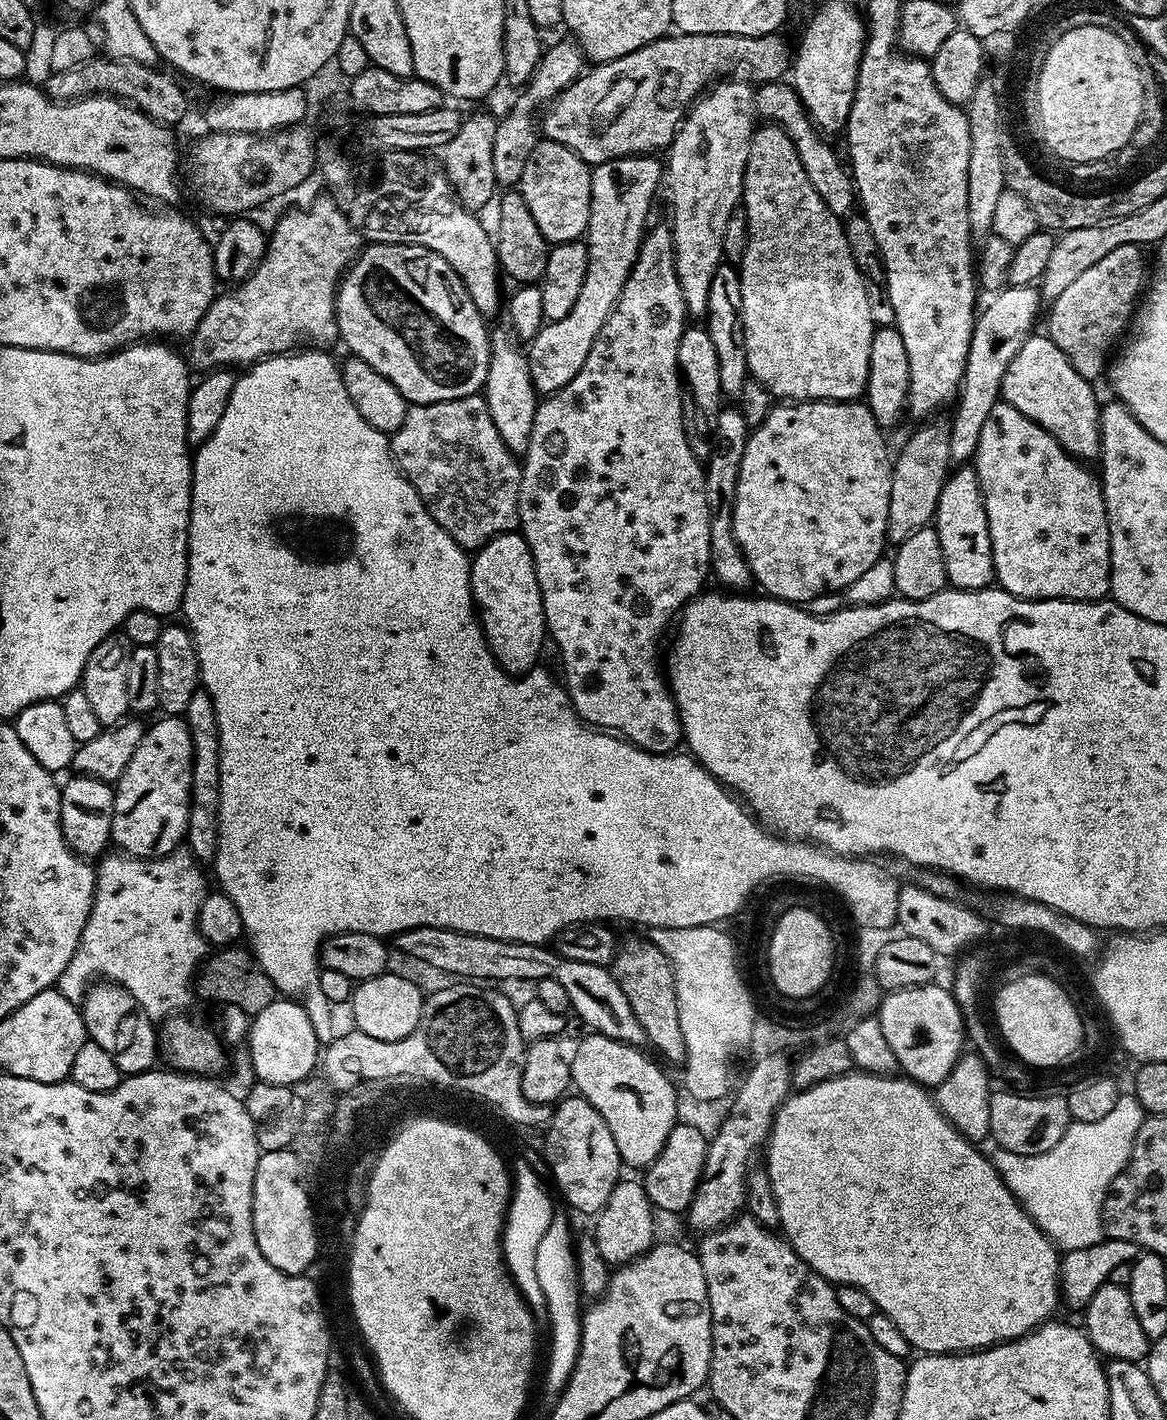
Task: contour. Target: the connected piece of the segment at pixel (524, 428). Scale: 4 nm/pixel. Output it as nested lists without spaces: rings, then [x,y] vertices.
[[[493,327],[490,332],[492,357],[488,363],[482,395],[490,410],[490,418],[494,418],[494,426],[498,426],[498,434],[502,436],[502,442],[506,444],[508,451],[523,454],[528,451],[530,434],[534,430],[538,393],[530,378],[525,349],[518,343],[515,335],[507,327],[504,328]]]

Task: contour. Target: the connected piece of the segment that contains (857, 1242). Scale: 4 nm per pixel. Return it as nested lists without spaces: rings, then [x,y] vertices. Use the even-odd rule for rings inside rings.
[[[853,1070],[844,1076],[838,1078],[830,1078],[826,1082],[818,1082],[809,1088],[802,1088],[793,1091],[785,1100],[783,1106],[776,1111],[776,1116],[772,1120],[772,1131],[768,1133],[766,1141],[766,1153],[768,1152],[768,1165],[766,1171],[772,1189],[774,1190],[774,1198],[778,1202],[778,1214],[780,1215],[780,1228],[789,1244],[792,1245],[798,1255],[810,1265],[822,1279],[828,1281],[833,1286],[847,1286],[849,1288],[860,1288],[866,1294],[870,1294],[870,1298],[876,1304],[879,1311],[886,1314],[886,1318],[890,1318],[890,1322],[894,1322],[894,1326],[898,1326],[898,1330],[902,1330],[902,1335],[906,1338],[906,1342],[917,1353],[920,1354],[967,1354],[970,1352],[979,1352],[985,1348],[994,1348],[998,1344],[1004,1344],[1008,1340],[1016,1340],[1020,1336],[1025,1336],[1027,1332],[1033,1332],[1035,1328],[1039,1328],[1056,1312],[1056,1307],[1062,1304],[1062,1293],[1060,1291],[1060,1261],[1061,1253],[1055,1244],[1048,1239],[1046,1233],[1037,1226],[1031,1218],[1026,1214],[1026,1210],[1014,1198],[1014,1194],[1004,1184],[1004,1180],[998,1174],[998,1170],[992,1165],[991,1159],[987,1155],[983,1156],[979,1152],[977,1145],[973,1141],[966,1139],[961,1132],[956,1129],[950,1121],[940,1112],[935,1099],[930,1095],[929,1089],[925,1085],[916,1083],[915,1080],[909,1080],[900,1074],[890,1076],[875,1076],[873,1072],[862,1072]]]

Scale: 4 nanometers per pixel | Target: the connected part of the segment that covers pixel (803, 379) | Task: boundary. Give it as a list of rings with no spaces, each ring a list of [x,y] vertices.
[[[765,123],[763,127],[757,127],[753,131],[750,154],[746,158],[742,207],[748,219],[748,245],[744,251],[743,260],[738,264],[740,289],[742,290],[742,326],[744,327],[744,345],[746,346],[749,377],[760,382],[772,398],[779,398],[784,402],[799,402],[801,400],[859,401],[865,395],[868,387],[870,342],[877,329],[877,325],[873,324],[870,318],[870,302],[866,302],[868,281],[860,273],[860,267],[856,265],[856,260],[852,256],[848,245],[848,233],[841,217],[835,216],[826,206],[826,202],[822,202],[818,190],[814,190],[814,186],[810,186],[810,178],[806,178],[806,170],[798,158],[798,150],[792,139],[776,124]]]

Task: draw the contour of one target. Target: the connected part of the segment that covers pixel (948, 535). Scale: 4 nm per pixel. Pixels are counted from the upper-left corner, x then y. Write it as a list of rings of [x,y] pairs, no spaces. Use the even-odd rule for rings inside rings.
[[[960,466],[945,480],[934,517],[934,527],[942,542],[942,558],[946,566],[948,584],[973,592],[993,583],[992,539],[984,509],[984,496],[980,493],[980,480],[972,466]]]

